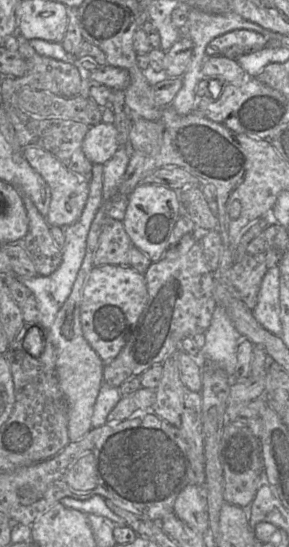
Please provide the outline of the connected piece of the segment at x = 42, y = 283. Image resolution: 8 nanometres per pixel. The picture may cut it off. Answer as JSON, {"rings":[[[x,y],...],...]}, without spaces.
{"rings":[[[88,233],[81,234],[81,242],[77,239],[74,250],[63,247],[62,261],[59,267],[49,276],[17,277],[35,297],[38,309],[38,323],[49,329],[67,298],[80,270],[86,254]]]}

